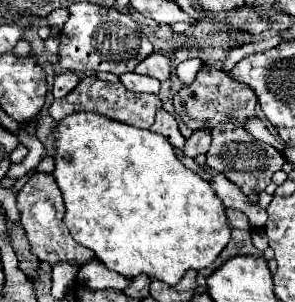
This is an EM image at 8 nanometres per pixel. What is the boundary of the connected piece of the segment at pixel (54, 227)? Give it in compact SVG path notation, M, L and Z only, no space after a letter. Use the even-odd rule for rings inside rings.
M34 173L30 175L30 179L26 181L26 185L18 191L18 209L22 215L22 227L26 229L28 241L32 245L32 253L40 259L46 261L50 265L56 265L60 261L72 261L78 267L86 265L88 261L94 259L94 253L90 253L90 249L78 245L66 225L62 223L64 219L64 201L62 201L62 193L56 185L56 179L52 173Z

